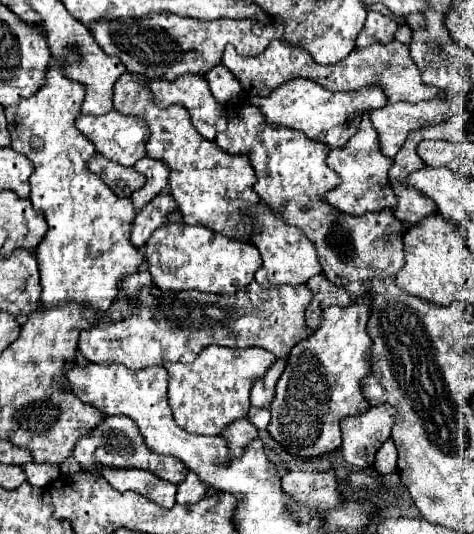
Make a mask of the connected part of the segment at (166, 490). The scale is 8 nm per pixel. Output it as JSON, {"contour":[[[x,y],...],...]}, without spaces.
{"contour":[[[103,468],[105,480],[119,492],[135,490],[145,498],[151,498],[151,502],[171,508],[175,506],[175,490],[177,486],[171,482],[163,482],[161,478],[153,476],[147,470],[109,470]]]}

